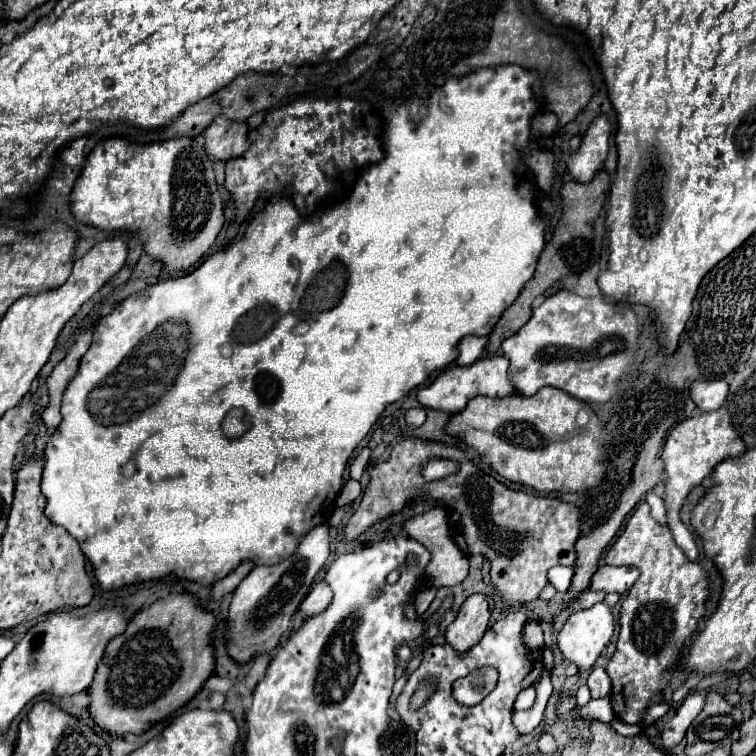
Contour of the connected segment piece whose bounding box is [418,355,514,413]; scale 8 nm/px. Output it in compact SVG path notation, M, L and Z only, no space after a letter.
M494 355L494 357L478 359L468 367L460 367L460 365L448 367L446 371L442 371L436 377L436 381L432 385L418 391L418 401L430 409L440 409L446 413L458 413L466 407L468 399L472 399L476 395L506 397L510 393L514 393L514 387L508 379L508 359L504 355Z

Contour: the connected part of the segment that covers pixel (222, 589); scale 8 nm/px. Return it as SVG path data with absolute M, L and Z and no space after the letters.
M242 563L238 569L234 569L230 575L226 575L224 579L218 579L214 585L212 585L212 591L210 591L210 597L212 599L222 599L224 595L232 593L240 583L242 579L250 573L252 569L252 563Z

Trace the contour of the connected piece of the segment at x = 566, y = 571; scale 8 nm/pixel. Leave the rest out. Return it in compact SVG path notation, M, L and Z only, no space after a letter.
M556 567L556 573L554 573L554 569L548 571L548 581L556 587L558 593L568 591L572 577L574 577L574 567Z

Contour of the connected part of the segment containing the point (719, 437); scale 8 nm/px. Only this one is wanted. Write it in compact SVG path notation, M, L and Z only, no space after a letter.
M722 407L718 411L710 411L710 413L698 413L690 419L686 419L686 423L680 423L678 427L674 427L674 431L666 439L666 445L662 451L662 461L664 461L664 471L668 475L666 491L664 491L668 525L672 527L672 535L678 541L680 549L692 561L696 561L698 549L696 549L692 533L680 521L680 509L684 505L684 497L696 485L700 485L720 461L724 461L728 457L738 457L738 455L742 455L742 451L744 451L744 443L742 443L742 439L738 439L738 433L732 429L730 415L728 415L726 407Z

